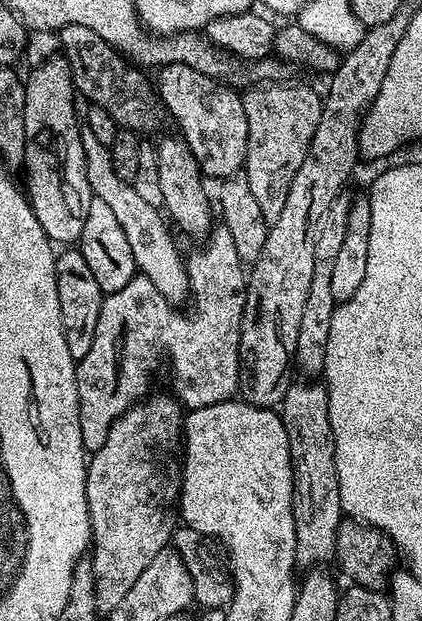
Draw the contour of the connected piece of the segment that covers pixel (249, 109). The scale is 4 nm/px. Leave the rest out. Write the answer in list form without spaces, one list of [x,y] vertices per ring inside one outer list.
[[[261,83],[256,86],[258,89],[241,93],[249,132],[243,174],[263,211],[263,219],[269,223],[279,219],[283,203],[287,203],[287,191],[299,167],[303,167],[303,159],[321,118],[322,94],[305,85],[289,84]]]

